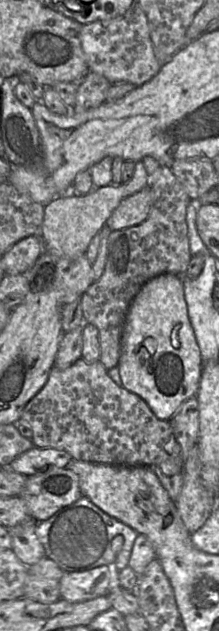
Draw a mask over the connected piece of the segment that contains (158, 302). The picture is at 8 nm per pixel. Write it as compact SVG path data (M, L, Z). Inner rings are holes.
M165 273L145 283L133 299L121 337L121 354L117 365L122 387L141 397L160 420L170 420L177 409L199 390L203 360L188 316L183 275Z

